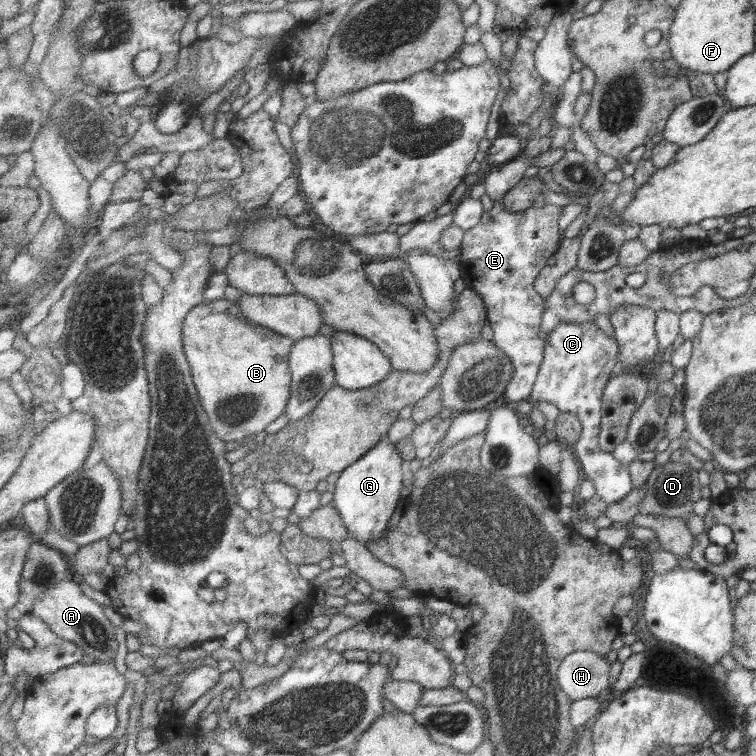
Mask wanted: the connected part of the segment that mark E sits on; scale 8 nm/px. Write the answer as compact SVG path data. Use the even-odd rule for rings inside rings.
M563 147L541 152L529 158L522 152L515 160L503 165L495 165L484 180L486 193L493 200L493 208L487 210L477 226L467 230L461 250L457 253L459 264L462 264L464 276L462 285L471 286L483 296L489 312L489 322L493 325L494 342L509 356L514 364L515 375L507 386L504 400L509 402L529 401L532 397L539 368L545 350L545 334L539 332L543 311L546 310L545 298L539 296L535 284L539 272L547 264L547 256L557 249L559 228L557 218L561 214L561 206L557 206L557 214L549 214L549 218L539 218L539 208L528 208L521 212L511 212L505 208L505 195L515 189L524 178L529 166L551 166L564 154Z

